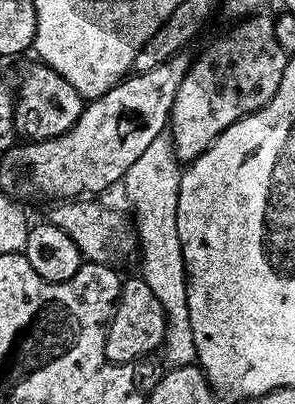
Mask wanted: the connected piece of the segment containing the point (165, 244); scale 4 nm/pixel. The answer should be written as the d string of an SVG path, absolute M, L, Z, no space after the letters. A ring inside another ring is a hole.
M162 134L155 138L155 142L151 142L151 146L147 146L147 150L143 150L142 156L135 162L135 166L131 166L131 170L127 170L123 184L129 187L129 204L133 207L133 216L131 215L131 224L135 229L135 240L139 245L139 256L141 252L141 272L139 278L143 282L147 282L147 286L151 286L151 291L155 294L155 298L159 298L159 306L163 306L163 314L165 315L165 343L163 345L163 353L170 361L170 365L192 364L197 359L197 351L195 350L195 334L191 334L191 314L187 310L187 286L185 285L185 259L183 258L183 246L179 242L179 186L181 185L181 174L183 171L182 161L177 159L175 150L173 149L173 137L168 134Z

